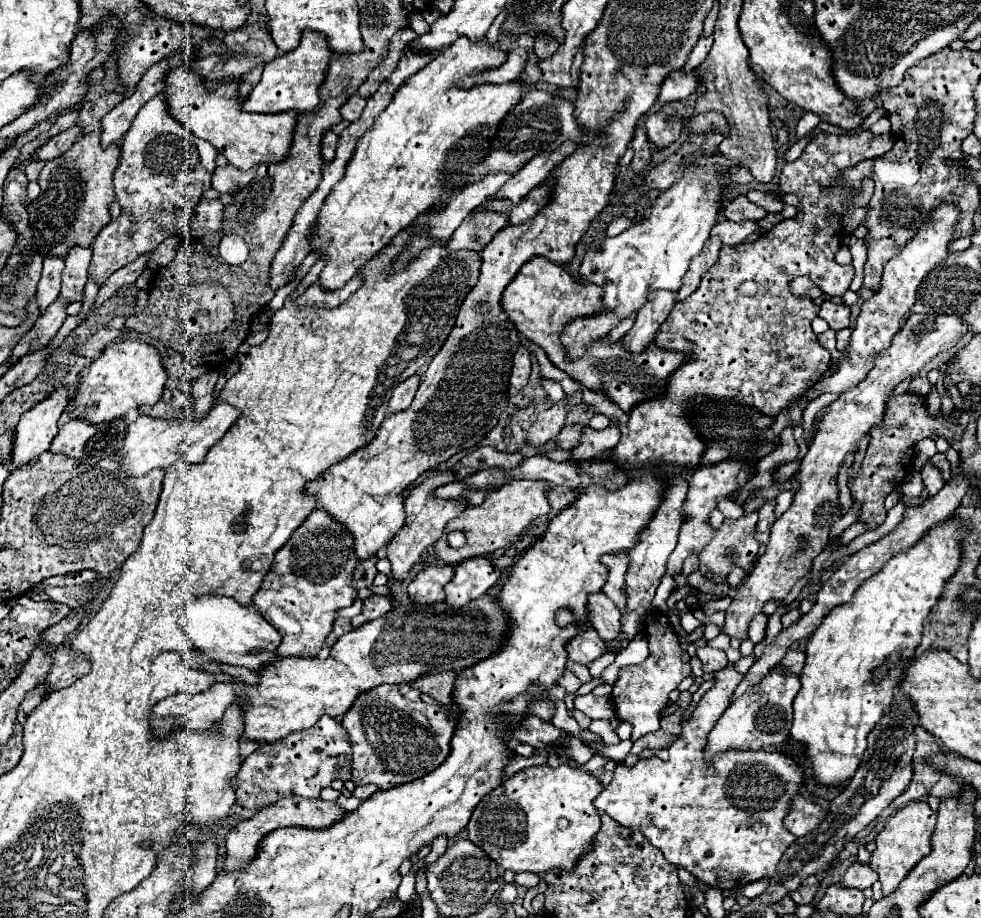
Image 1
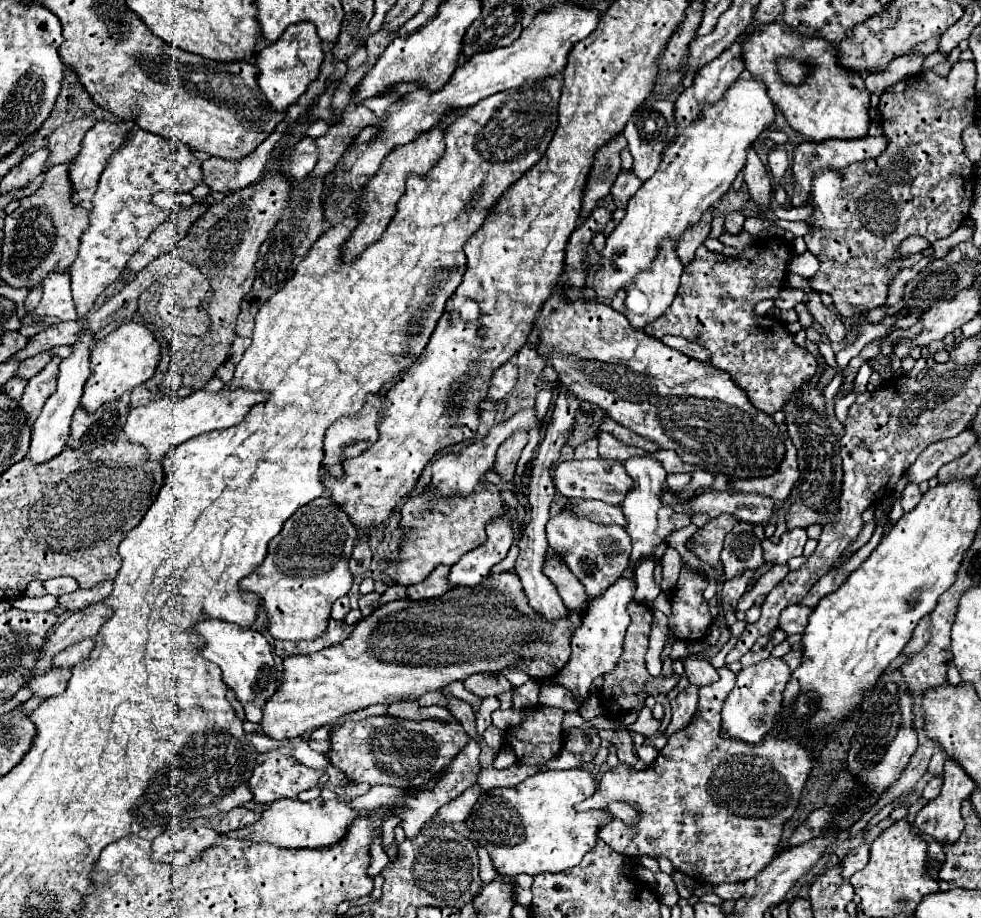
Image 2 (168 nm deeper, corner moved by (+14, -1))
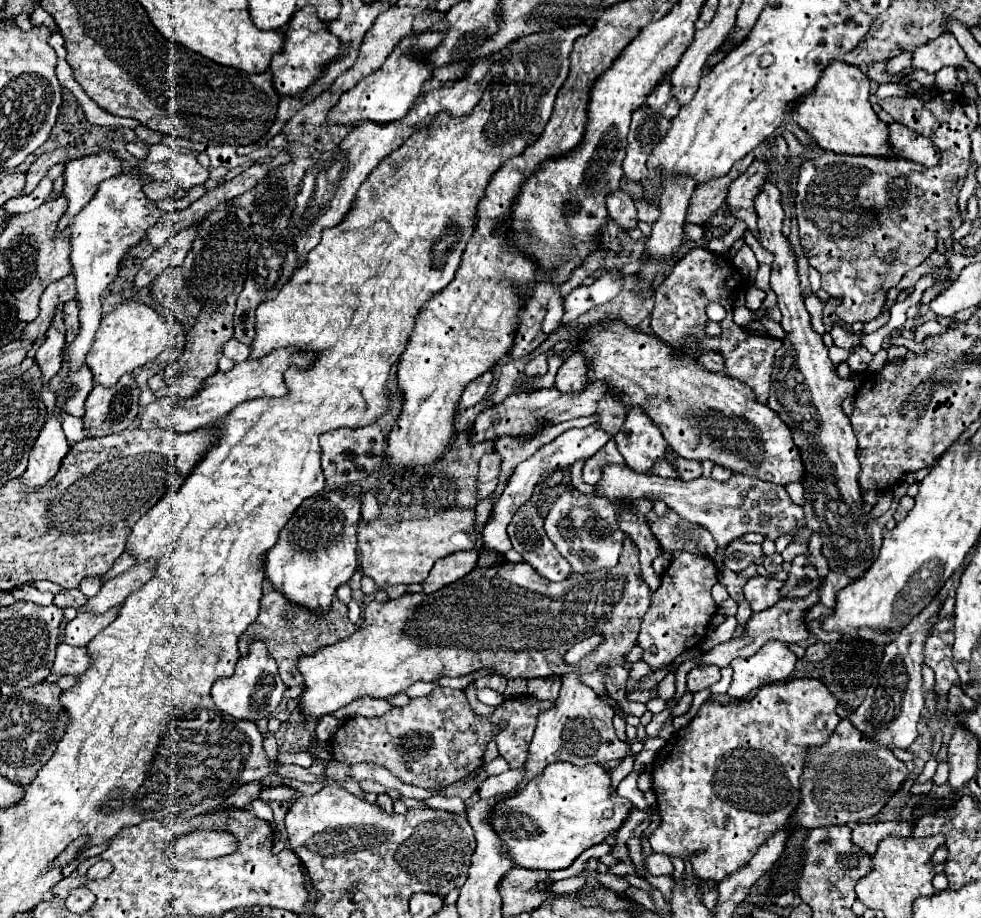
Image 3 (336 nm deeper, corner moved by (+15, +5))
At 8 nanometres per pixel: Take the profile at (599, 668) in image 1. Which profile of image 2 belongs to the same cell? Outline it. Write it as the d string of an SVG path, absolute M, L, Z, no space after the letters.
M542 686L540 688L540 704L562 708L564 712L578 712L578 702L574 702L574 694L566 690L566 686Z

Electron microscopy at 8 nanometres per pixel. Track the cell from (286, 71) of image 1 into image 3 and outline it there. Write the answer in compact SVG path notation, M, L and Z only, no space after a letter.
M313 6L301 8L291 18L291 22L285 30L285 44L287 44L285 50L275 54L271 60L273 84L281 96L297 96L297 94L305 92L305 88L309 88L309 84L313 84L325 72L325 66L333 58L337 58L339 50L341 50L339 38L329 32L327 22L317 18Z

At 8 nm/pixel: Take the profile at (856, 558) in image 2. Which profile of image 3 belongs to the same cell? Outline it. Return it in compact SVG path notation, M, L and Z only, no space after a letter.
M829 572L829 576L823 580L821 588L819 588L819 596L821 596L821 604L825 604L827 608L835 606L835 598L839 588L847 586L849 578L845 574L837 574L837 572Z

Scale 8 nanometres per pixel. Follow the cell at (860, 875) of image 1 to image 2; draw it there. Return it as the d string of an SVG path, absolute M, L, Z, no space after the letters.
M860 844L860 846L852 848L840 862L842 878L848 880L856 870L862 870L866 866L866 862L868 862L868 856L870 856L870 848L866 844Z

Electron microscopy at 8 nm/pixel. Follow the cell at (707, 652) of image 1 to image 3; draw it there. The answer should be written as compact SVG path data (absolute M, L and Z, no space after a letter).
M705 666L705 668L693 668L687 676L687 690L689 692L699 692L709 688L711 684L719 682L721 674L717 666Z

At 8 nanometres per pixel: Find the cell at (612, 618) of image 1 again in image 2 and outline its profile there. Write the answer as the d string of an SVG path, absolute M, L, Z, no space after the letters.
M546 556L544 574L554 582L554 586L558 588L558 594L562 596L564 606L568 610L582 612L584 606L590 602L586 590L582 590L582 584L578 582L578 578L574 578L574 574L570 574L566 564L562 566L562 562L554 560L552 556Z

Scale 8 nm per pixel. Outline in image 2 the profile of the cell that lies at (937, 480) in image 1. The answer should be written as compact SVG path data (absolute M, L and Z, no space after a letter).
M910 482L904 492L902 492L902 508L904 512L910 512L916 508L916 504L922 500L922 492L920 492L920 486L916 482Z

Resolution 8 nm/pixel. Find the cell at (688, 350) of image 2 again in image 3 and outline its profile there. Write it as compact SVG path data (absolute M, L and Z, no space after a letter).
M707 352L701 356L701 366L707 368L709 372L719 372L723 374L725 372L725 366L723 366L723 356L719 352Z

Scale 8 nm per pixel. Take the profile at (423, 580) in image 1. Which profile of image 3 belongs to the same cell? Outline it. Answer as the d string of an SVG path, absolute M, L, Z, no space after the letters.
M469 550L469 552L455 552L453 556L445 556L437 560L437 564L431 568L427 580L423 582L423 592L431 594L437 592L443 586L449 586L457 582L459 578L467 576L475 566L477 566L479 552Z

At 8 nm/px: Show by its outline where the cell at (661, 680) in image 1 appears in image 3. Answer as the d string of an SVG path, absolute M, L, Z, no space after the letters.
M625 536L625 548L621 552L621 560L617 564L617 568L601 568L601 572L591 572L589 576L577 576L575 572L571 576L567 576L563 582L547 582L543 576L539 576L527 562L501 562L501 564L495 564L495 566L489 566L489 568L475 568L469 576L465 576L463 580L457 580L455 584L449 584L441 590L437 590L435 594L425 594L425 592L419 592L419 594L403 594L401 598L397 600L389 600L385 604L379 604L379 602L371 602L367 608L365 608L365 620L363 620L363 626L359 626L359 630L333 644L333 646L325 646L321 650L317 650L313 656L303 656L299 660L299 670L303 674L303 680L305 680L305 692L301 696L301 708L305 712L307 718L321 718L323 714L331 714L343 706L347 706L349 702L353 702L355 698L359 696L373 696L373 698L387 698L387 696L393 696L393 694L399 694L399 692L405 692L413 682L421 680L421 682L435 682L443 676L451 676L451 678L457 678L457 676L465 676L465 674L471 674L473 670L493 670L495 674L507 678L507 680L513 680L513 678L525 678L525 680L531 680L531 678L537 678L537 676L563 676L567 674L567 666L561 662L561 656L567 652L567 648L571 648L573 644L593 636L593 632L601 632L605 634L605 640L587 656L587 670L599 670L599 666L603 662L619 662L619 664L625 664L623 656L637 644L637 634L639 634L639 626L641 626L641 620L643 620L643 614L647 612L651 604L651 590L649 586L645 584L645 580L641 578L641 570L639 570L639 550L637 546L633 544L633 540L629 536Z

